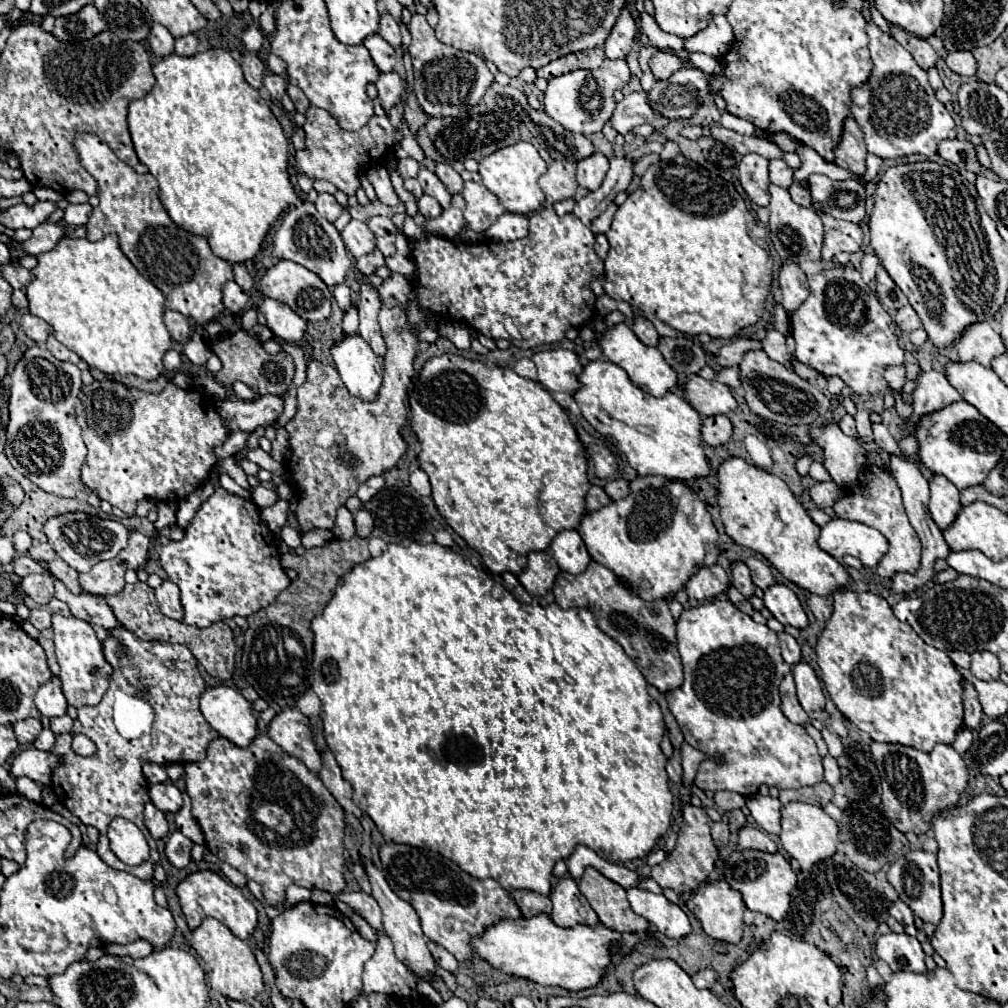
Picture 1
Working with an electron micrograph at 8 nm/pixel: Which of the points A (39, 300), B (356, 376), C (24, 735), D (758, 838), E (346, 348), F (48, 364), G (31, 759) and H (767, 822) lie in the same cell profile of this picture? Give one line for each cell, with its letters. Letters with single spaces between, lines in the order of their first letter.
A
B E
C
D
F
G
H

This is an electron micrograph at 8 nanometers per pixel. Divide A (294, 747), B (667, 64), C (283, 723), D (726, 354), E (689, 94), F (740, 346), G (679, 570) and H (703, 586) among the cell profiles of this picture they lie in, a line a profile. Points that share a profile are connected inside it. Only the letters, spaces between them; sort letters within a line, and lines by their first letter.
A C
B
D F
E
G
H

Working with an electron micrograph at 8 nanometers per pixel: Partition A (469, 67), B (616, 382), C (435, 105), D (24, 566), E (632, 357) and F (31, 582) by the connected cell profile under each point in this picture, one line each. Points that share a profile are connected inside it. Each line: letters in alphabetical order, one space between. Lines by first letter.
A C
B
D
E
F

